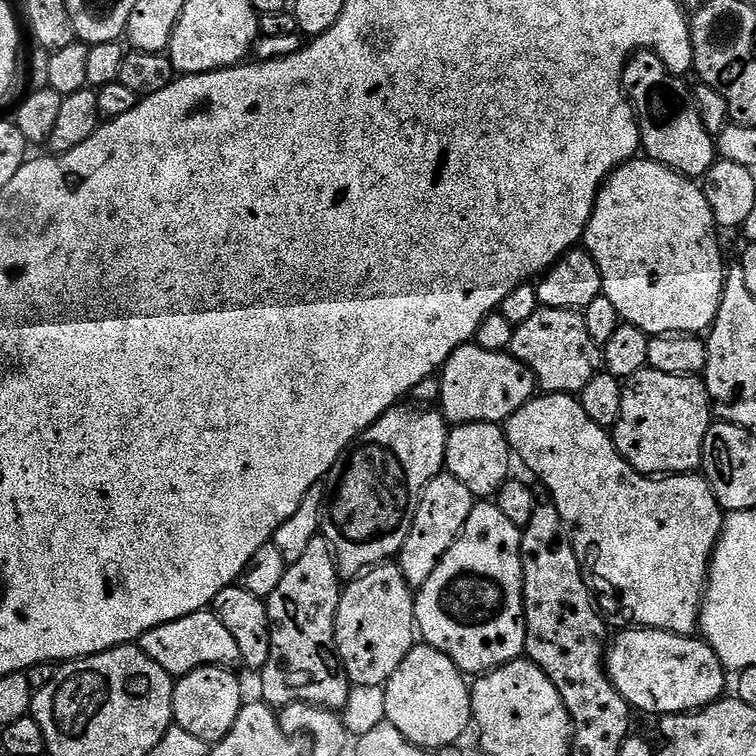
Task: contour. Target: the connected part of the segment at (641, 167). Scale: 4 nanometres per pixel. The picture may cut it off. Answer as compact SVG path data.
M633 158L627 164L620 165L608 175L600 187L600 193L596 199L594 210L590 214L590 222L584 231L583 247L592 255L598 270L602 274L603 296L614 302L614 310L618 310L621 321L632 324L638 330L647 332L649 337L667 336L669 334L704 334L712 327L716 315L720 309L720 295L724 292L724 277L726 275L726 263L724 264L724 252L720 249L720 240L716 237L718 227L714 214L711 213L710 203L706 200L706 194L701 185L695 179L675 172L657 160L647 158Z

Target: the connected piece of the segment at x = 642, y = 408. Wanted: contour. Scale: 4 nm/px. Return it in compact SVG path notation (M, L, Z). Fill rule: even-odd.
M647 367L627 381L614 443L624 461L645 476L692 474L701 467L704 439L712 423L714 408L699 375L662 374Z

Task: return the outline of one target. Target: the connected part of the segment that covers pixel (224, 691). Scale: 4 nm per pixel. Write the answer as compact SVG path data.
M199 668L179 677L172 690L172 719L175 727L202 738L209 746L230 734L246 697L235 671L227 668Z

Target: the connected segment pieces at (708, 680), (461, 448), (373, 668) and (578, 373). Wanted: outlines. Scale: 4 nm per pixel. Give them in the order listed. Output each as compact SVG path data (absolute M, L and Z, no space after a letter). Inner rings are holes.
M632 626L624 631L628 632L611 641L606 652L606 667L613 686L637 713L653 712L656 718L679 716L685 712L698 712L725 695L725 666L718 654L714 654L714 650L703 639L695 635L679 636L673 632L639 626Z
M457 424L449 431L444 455L447 475L458 478L474 498L492 498L508 479L514 453L498 424Z
M399 563L369 568L340 594L336 615L336 651L349 681L355 686L384 686L418 643L416 598Z
M540 306L526 322L512 329L513 356L536 376L536 383L545 393L579 394L602 368L602 348L590 338L583 311L558 310Z

